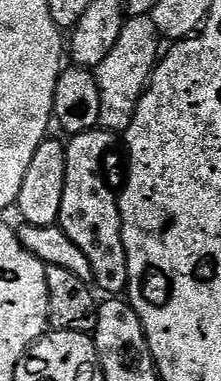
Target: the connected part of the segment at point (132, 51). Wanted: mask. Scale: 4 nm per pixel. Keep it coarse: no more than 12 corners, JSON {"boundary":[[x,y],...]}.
{"boundary":[[130,16],[96,68],[99,127],[125,132],[160,61],[153,17]]}

